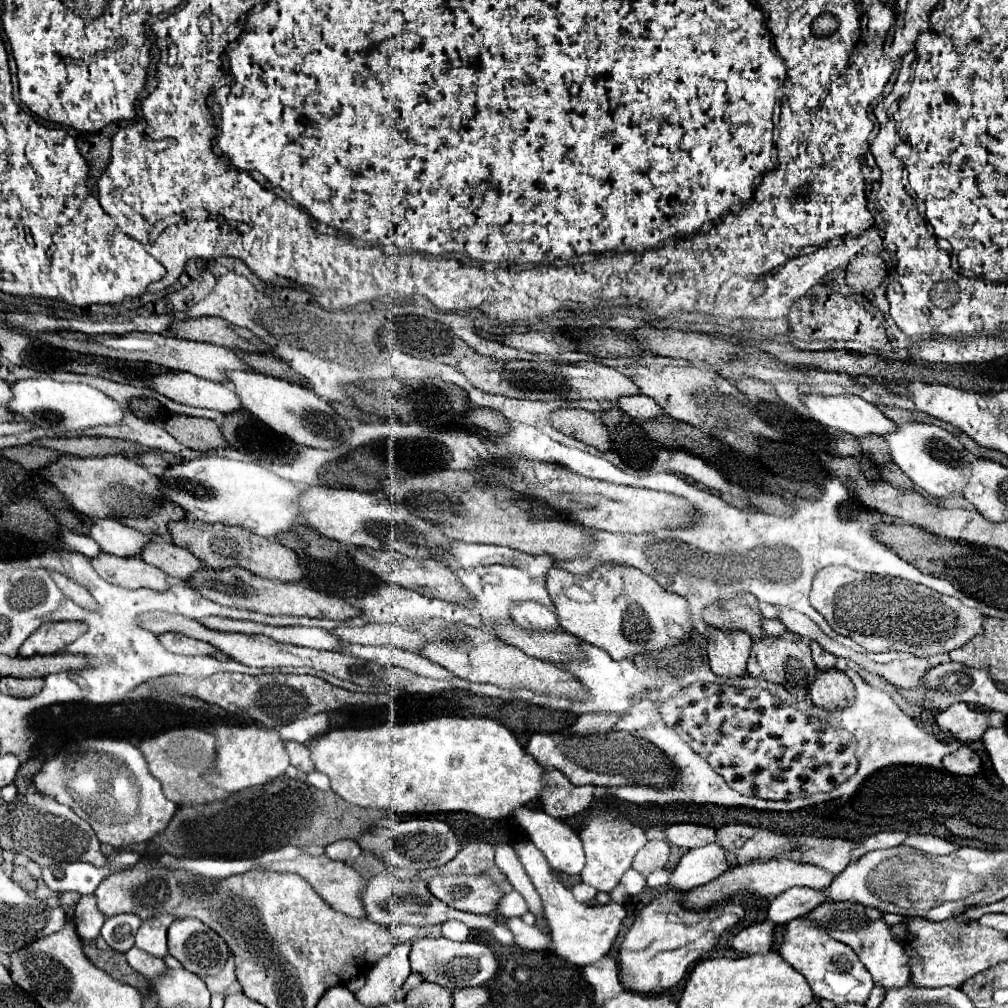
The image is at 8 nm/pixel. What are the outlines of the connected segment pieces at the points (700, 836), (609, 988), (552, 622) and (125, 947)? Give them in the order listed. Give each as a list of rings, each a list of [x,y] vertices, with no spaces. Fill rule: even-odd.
[[[672,824],[666,828],[668,842],[678,848],[700,848],[716,842],[716,832],[702,824]]]
[[[602,958],[584,968],[584,978],[594,986],[594,1000],[610,1000],[618,996],[624,988],[618,980],[618,966],[612,958]]]
[[[522,602],[512,608],[512,618],[520,628],[528,628],[530,632],[556,632],[560,630],[556,614],[536,602]]]
[[[118,914],[106,918],[100,936],[116,952],[128,952],[134,946],[134,934],[140,928],[142,920],[134,914]]]

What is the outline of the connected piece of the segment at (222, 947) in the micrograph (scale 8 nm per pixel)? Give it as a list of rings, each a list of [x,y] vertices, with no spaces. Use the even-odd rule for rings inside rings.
[[[194,918],[176,920],[168,928],[170,954],[196,976],[214,976],[226,966],[226,942],[206,924]]]

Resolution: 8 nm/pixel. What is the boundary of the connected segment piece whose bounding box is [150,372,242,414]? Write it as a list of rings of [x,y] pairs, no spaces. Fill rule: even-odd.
[[[188,372],[156,374],[150,380],[150,388],[154,388],[158,394],[164,394],[174,402],[188,406],[212,408],[222,414],[242,410],[240,398],[236,398],[236,392],[232,392],[228,386],[214,384],[210,380],[198,378]]]

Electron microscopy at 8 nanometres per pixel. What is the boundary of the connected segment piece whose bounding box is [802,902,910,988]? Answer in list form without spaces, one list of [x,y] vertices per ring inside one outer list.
[[[824,902],[802,918],[822,928],[834,940],[840,940],[850,946],[862,960],[866,970],[872,974],[876,986],[898,988],[910,982],[910,958],[904,954],[902,942],[894,940],[890,926],[882,920],[882,914],[878,910],[852,902]]]

